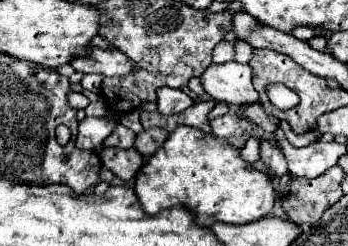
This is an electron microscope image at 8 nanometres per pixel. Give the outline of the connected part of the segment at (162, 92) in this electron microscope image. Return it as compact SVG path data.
M161 87L157 91L157 109L163 115L173 115L181 113L187 107L193 105L193 99L187 97L181 89L171 89L171 87Z

